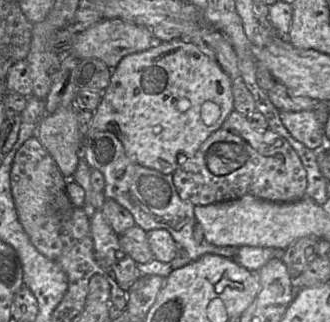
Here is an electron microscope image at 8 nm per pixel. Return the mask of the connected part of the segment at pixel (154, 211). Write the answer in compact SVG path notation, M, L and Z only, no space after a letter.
M95 132L92 138L88 140L83 139L81 157L90 169L98 170L103 174L105 180L103 195L105 199L115 200L127 209L133 216L135 225L142 228L145 232L148 233L155 229L168 231L176 244L177 250L180 250L181 256L175 257L168 263L162 263L153 259L146 264L136 264L139 276L158 275L166 279L172 271L184 267L206 254L231 258L252 272L257 272L273 258L282 260L285 249L248 246L217 247L207 243L205 240L197 243L193 238L193 228L196 224L194 216L195 206L183 201L179 197L172 180L173 176L171 174L164 175L130 160L125 153L122 143L113 133Z

